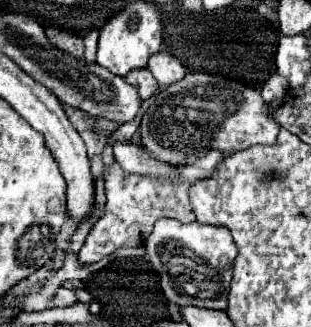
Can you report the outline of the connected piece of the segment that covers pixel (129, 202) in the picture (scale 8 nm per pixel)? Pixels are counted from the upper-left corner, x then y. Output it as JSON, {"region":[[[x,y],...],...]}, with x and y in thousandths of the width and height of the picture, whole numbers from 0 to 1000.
{"region":[[[675,462],[662,480],[630,486],[624,498],[592,498],[572,511],[572,535],[534,535],[534,541],[489,541],[489,535],[444,535],[399,523],[373,492],[328,529],[334,547],[334,590],[341,590],[341,639],[322,676],[302,688],[302,700],[283,713],[270,755],[251,774],[257,810],[315,804],[322,792],[347,786],[386,755],[444,755],[463,749],[476,719],[489,713],[489,694],[521,664],[553,664],[585,682],[630,676],[630,657],[617,651],[611,627],[611,572],[643,554],[669,547],[720,474],[707,462]]]}

